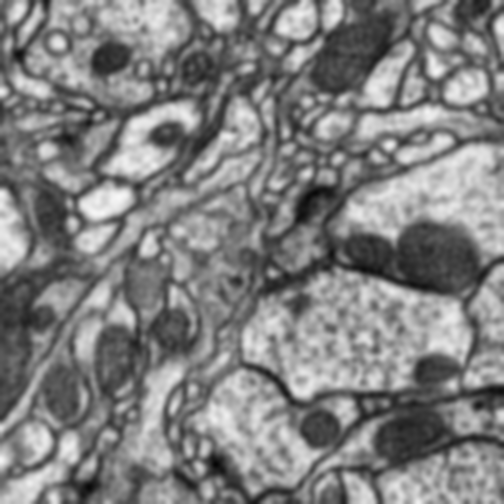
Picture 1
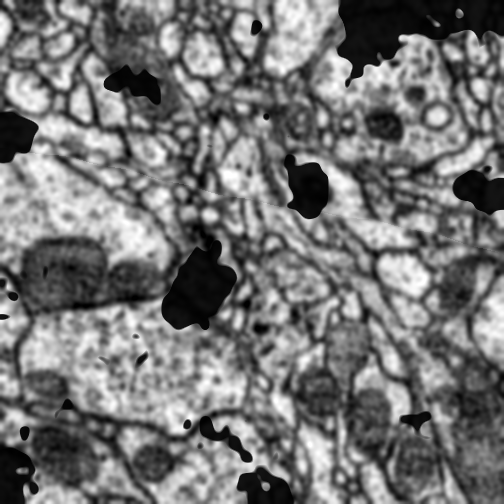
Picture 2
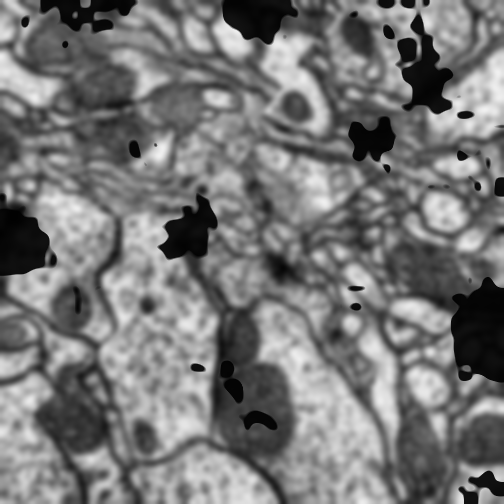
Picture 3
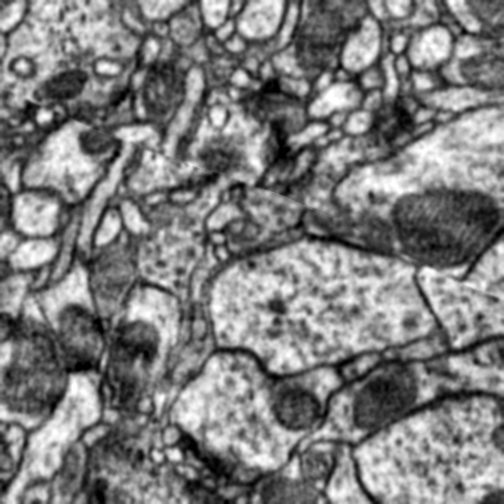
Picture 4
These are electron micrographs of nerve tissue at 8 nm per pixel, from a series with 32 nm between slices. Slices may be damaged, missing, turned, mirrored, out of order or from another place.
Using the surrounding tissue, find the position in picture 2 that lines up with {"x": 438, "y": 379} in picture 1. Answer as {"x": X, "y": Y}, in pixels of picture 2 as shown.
{"x": 45, "y": 394}

